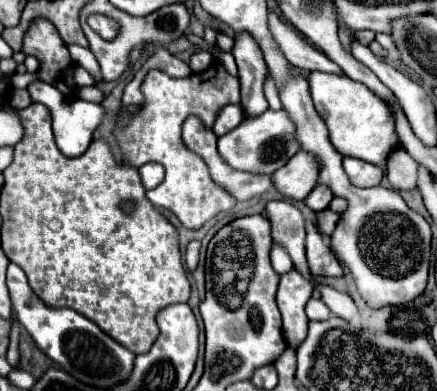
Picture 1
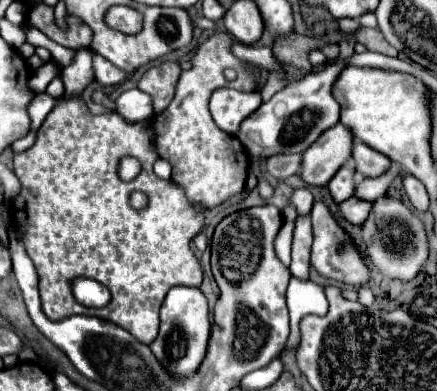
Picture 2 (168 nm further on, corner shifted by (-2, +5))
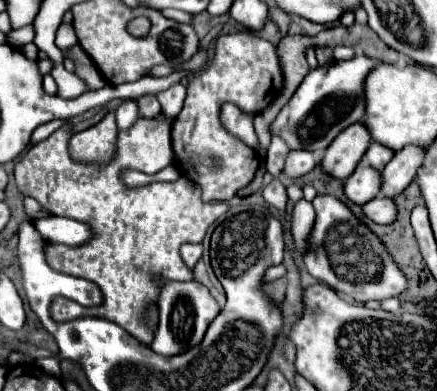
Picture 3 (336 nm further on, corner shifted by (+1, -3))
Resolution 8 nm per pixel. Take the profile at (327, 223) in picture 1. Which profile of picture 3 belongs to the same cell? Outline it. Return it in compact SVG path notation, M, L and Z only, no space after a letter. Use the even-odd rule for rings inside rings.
M376 196L374 200L370 200L370 202L366 202L366 204L362 206L362 214L364 214L364 218L370 220L370 222L390 224L390 222L394 222L394 218L396 218L396 206L394 206L392 200Z

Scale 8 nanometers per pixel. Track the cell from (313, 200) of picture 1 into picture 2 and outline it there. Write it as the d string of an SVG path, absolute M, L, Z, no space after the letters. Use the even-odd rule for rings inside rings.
M343 166L333 178L331 178L331 182L327 184L329 186L329 192L331 192L331 196L335 198L335 202L343 202L343 200L349 200L351 196L353 196L353 192L355 192L355 168L347 168L347 166Z

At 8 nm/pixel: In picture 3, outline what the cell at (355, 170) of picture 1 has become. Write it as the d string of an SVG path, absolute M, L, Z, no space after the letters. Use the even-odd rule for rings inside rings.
M372 142L364 154L364 160L374 168L374 170L384 170L384 166L388 164L388 160L392 160L394 152L388 152L388 148Z

